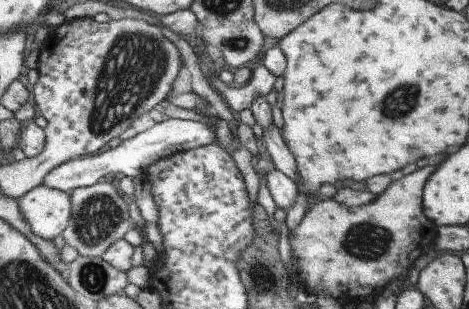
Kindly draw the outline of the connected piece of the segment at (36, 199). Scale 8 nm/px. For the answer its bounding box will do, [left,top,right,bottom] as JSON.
[19,184,73,239]

